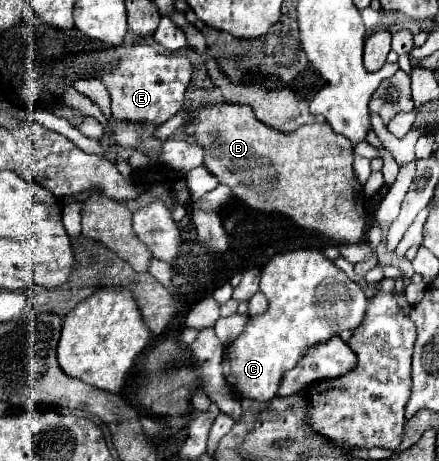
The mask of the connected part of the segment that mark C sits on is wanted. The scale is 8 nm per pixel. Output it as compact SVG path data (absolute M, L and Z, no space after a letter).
M292 250L284 254L276 254L264 268L260 276L260 292L268 298L268 310L266 316L250 318L244 332L230 344L228 354L230 360L224 362L224 376L226 382L234 388L234 392L244 394L246 398L254 400L270 400L278 392L280 378L286 370L294 368L298 360L314 346L328 342L332 336L344 332L344 330L356 330L364 316L368 298L362 292L362 288L352 282L340 268L334 266L330 258L324 256L322 250Z

